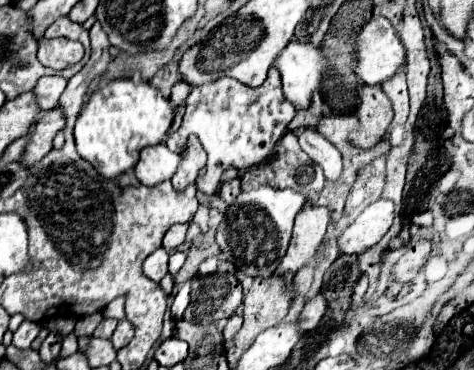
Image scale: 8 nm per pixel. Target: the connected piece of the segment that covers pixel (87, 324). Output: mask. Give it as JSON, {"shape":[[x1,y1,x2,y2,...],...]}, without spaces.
{"shape":[[96,313,96,315,92,315,92,321,90,319,80,319,78,323,76,323,76,329,74,329,74,333,80,337,80,335,90,335,94,329,96,329,96,325,98,325,98,321,102,319,102,313]]}

